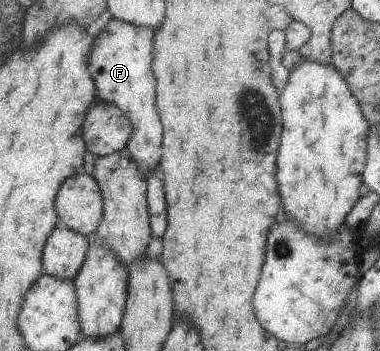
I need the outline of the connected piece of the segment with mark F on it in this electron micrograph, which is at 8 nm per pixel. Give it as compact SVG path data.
M111 16L105 20L103 30L99 31L98 47L92 53L92 77L96 79L98 85L99 99L112 103L116 107L120 107L124 113L128 113L132 117L132 123L135 127L135 133L129 143L129 151L132 159L136 159L136 163L140 163L140 168L146 173L148 171L156 171L162 162L162 149L164 149L164 125L160 123L160 113L156 107L156 75L152 69L154 63L154 45L155 34L148 27L134 27L132 23L120 21Z

